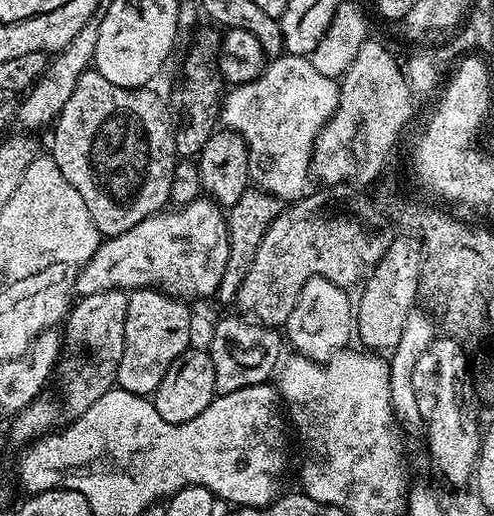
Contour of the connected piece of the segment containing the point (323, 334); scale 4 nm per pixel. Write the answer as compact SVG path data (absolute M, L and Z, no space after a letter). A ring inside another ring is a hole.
M313 277L300 291L296 307L288 315L284 326L284 337L295 354L323 363L343 352L352 341L356 329L356 309L351 294L327 277Z

